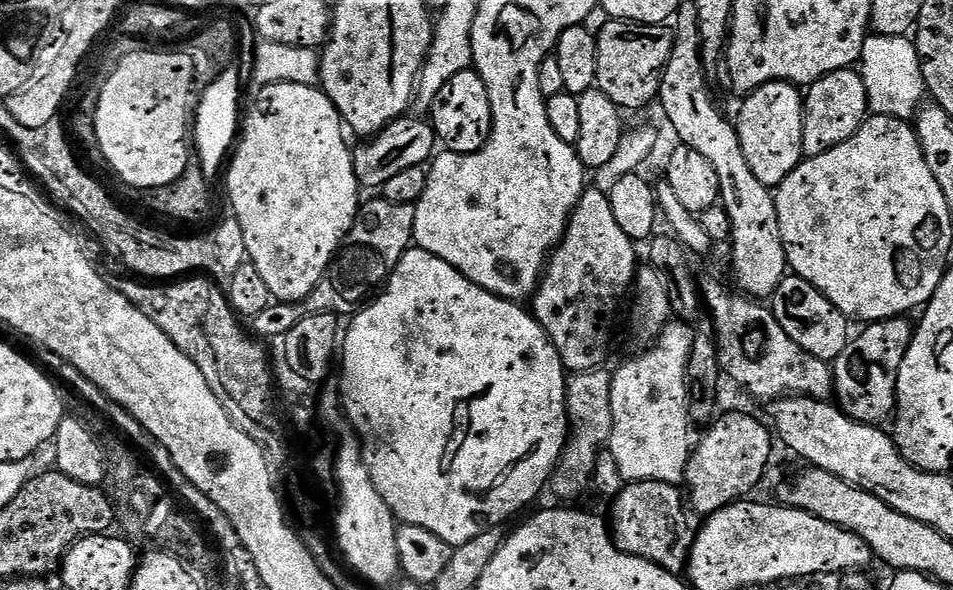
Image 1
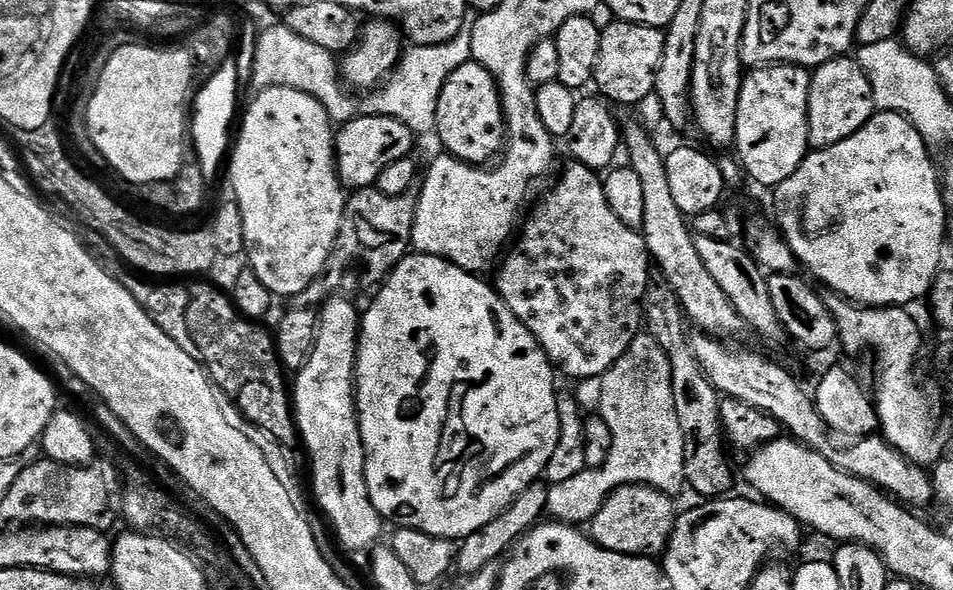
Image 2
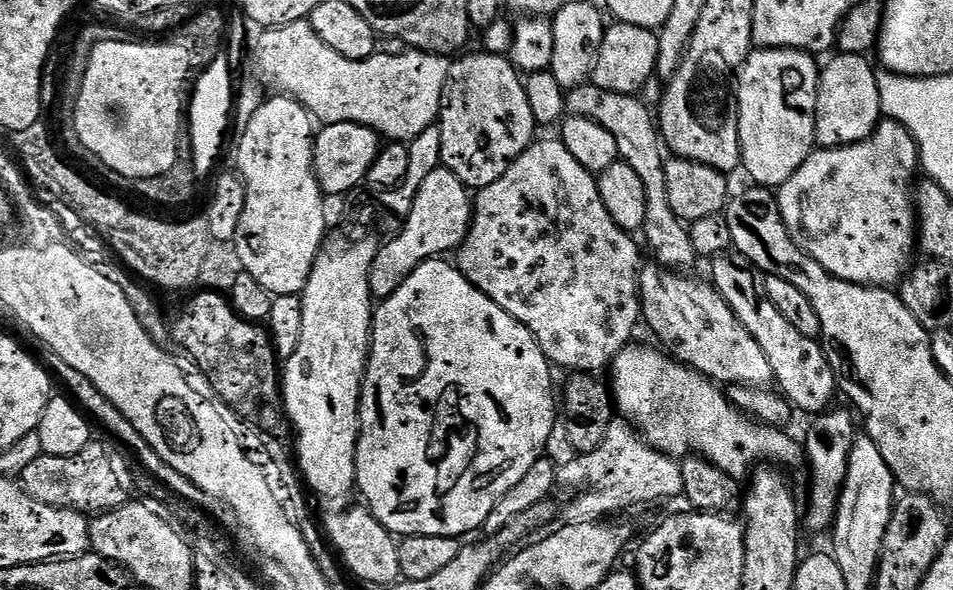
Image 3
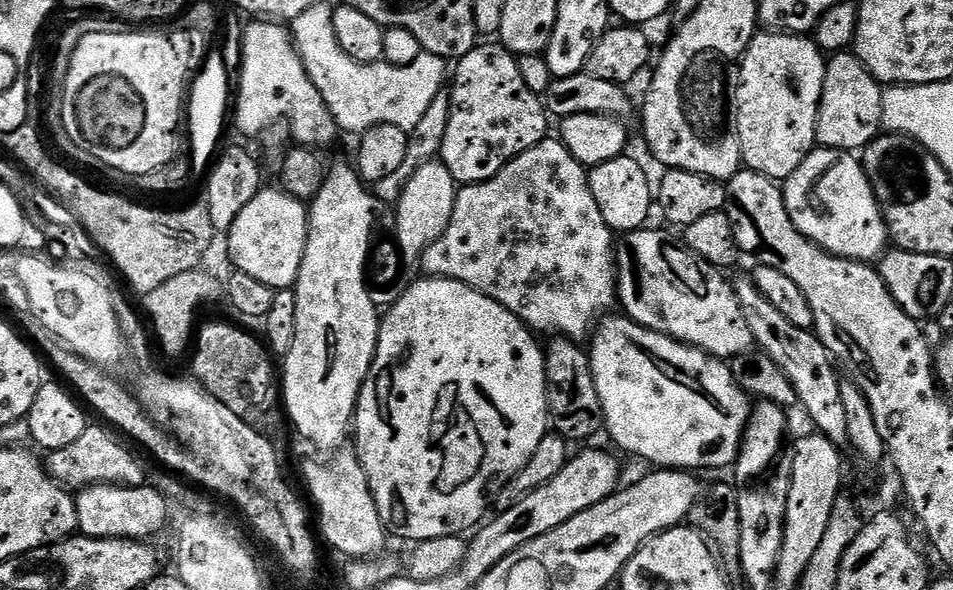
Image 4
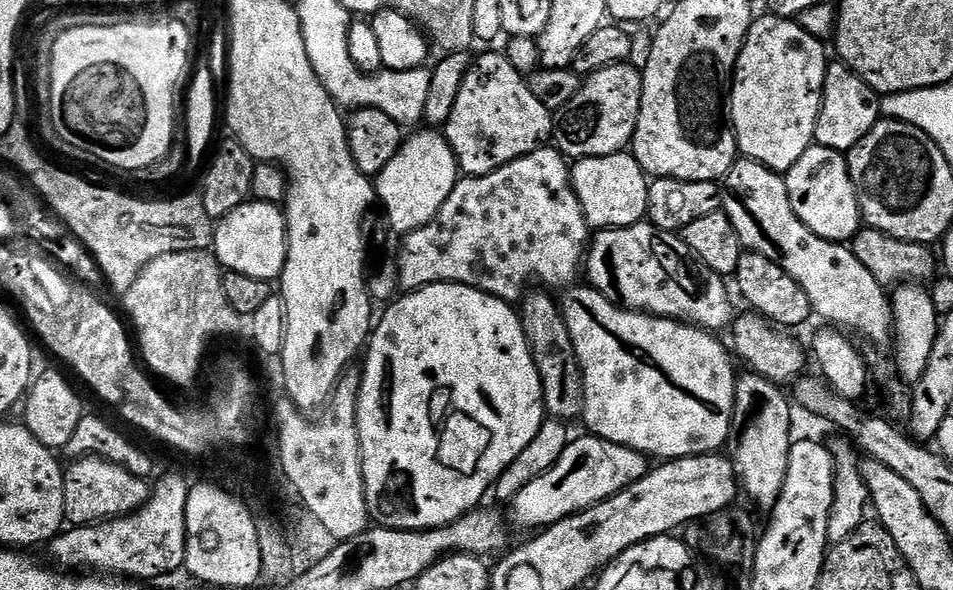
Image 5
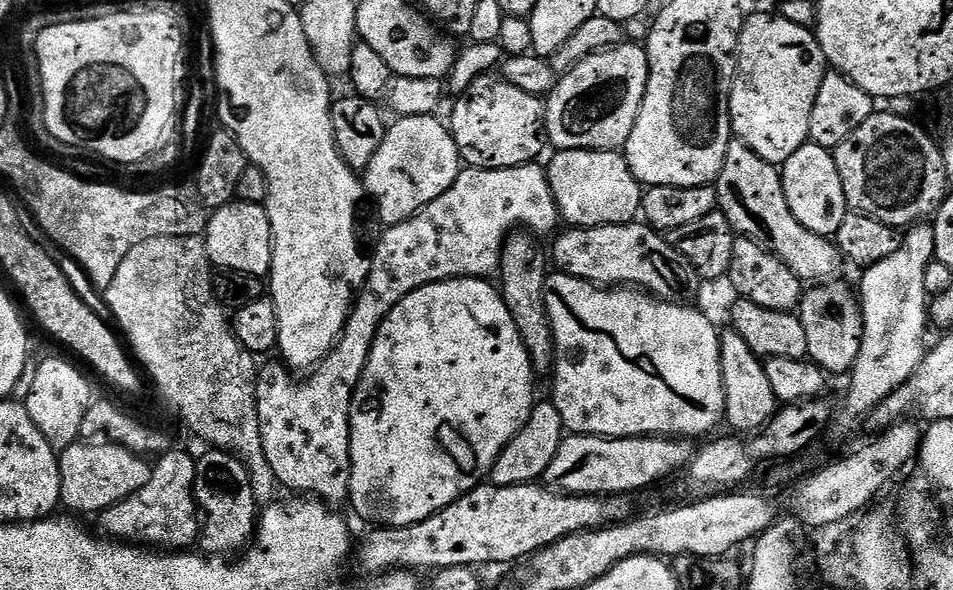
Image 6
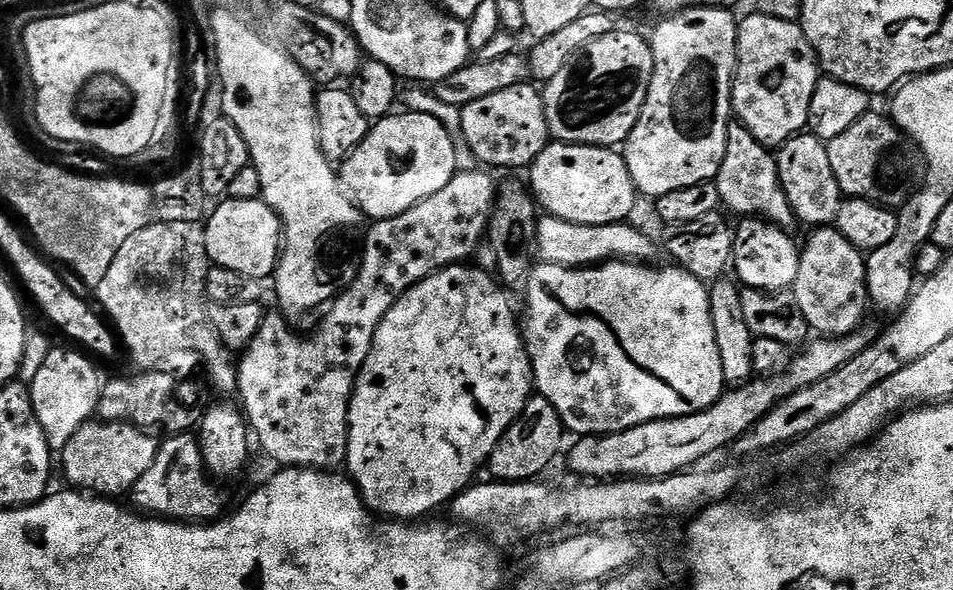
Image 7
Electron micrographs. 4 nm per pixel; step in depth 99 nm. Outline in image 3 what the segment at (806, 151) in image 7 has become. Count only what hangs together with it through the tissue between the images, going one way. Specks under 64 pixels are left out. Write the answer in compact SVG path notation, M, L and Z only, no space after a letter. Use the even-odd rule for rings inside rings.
M884 118L881 119L880 125L873 132L871 138L863 140L861 144L851 144L845 148L820 148L813 151L812 155L806 158L806 162L802 162L802 166L798 166L794 175L778 189L780 213L786 222L788 233L799 244L800 249L806 254L810 254L810 258L814 258L814 262L821 264L832 276L855 284L896 286L908 275L914 264L912 248L914 252L914 245L918 240L918 217L914 211L914 192L911 187L908 189L908 183L911 182L915 172L918 172L918 153L914 138L898 122Z

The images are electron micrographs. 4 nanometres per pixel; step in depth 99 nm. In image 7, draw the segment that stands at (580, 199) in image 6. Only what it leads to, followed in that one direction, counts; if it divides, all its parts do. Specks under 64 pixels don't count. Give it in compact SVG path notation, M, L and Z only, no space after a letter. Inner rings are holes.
M549 142L542 150L542 154L538 154L538 158L530 165L531 172L530 191L537 205L554 218L578 222L582 226L606 226L627 221L628 215L636 208L638 193L630 178L630 170L623 155L611 148L594 148L591 144Z

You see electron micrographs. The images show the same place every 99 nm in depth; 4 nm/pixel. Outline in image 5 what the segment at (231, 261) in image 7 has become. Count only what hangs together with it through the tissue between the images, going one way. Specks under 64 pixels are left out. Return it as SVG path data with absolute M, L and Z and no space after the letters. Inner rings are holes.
M252 200L238 206L238 210L226 214L215 225L212 248L221 269L247 274L250 278L262 278L269 282L279 281L286 266L286 254L288 253L288 223L284 221L283 211L277 205L263 204L261 200Z

